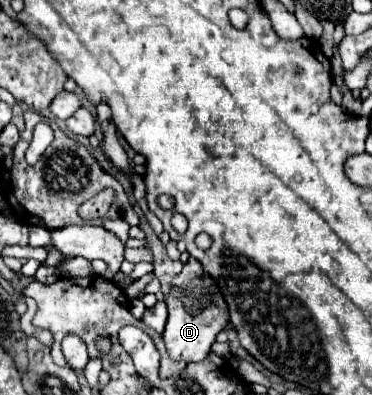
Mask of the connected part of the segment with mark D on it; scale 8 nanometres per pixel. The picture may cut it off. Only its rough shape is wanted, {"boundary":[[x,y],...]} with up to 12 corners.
{"boundary":[[196,259],[166,297],[170,359],[202,361],[228,323],[220,289]]}

